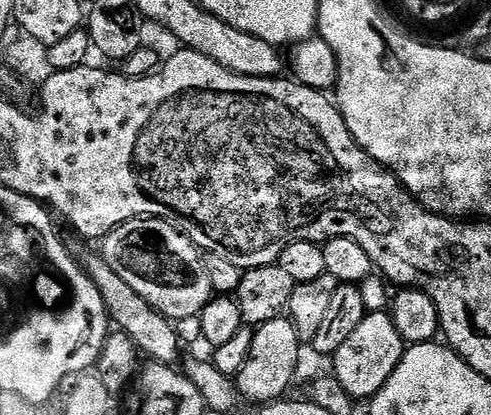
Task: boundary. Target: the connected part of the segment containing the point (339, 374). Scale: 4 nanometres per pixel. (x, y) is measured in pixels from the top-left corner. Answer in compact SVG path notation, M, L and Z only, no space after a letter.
M366 312L355 331L332 355L332 376L337 378L337 382L343 387L348 397L372 399L387 383L387 379L395 371L397 364L401 362L401 356L405 354L406 348L406 341L396 329L392 316L388 312Z

